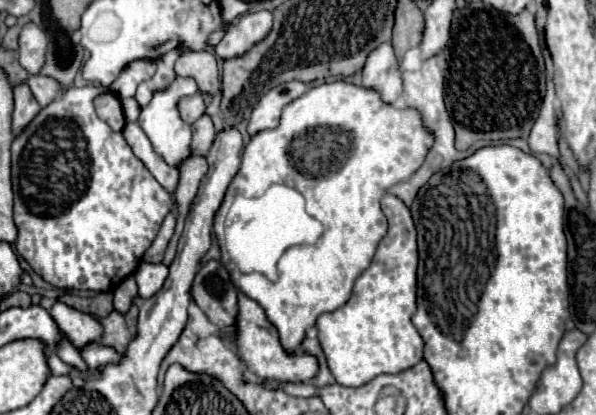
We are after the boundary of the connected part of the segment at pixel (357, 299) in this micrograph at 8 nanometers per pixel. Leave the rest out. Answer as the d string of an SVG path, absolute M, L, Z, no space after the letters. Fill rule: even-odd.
M390 193L382 197L382 211L388 217L388 233L380 241L370 267L356 279L352 297L336 311L322 313L316 321L328 367L344 387L360 387L382 373L400 373L422 359L424 341L410 321L416 311L418 267L414 221L410 209Z

